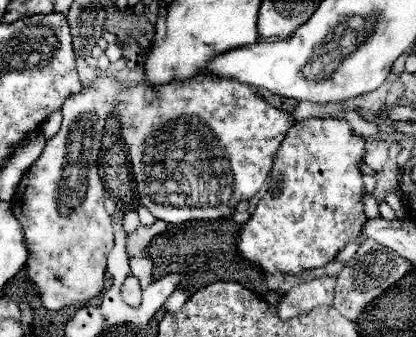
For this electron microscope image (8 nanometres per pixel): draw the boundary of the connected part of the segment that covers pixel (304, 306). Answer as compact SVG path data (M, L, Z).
M322 277L308 283L300 283L286 293L284 301L278 307L280 319L292 319L306 315L316 307L328 307L334 301L334 283L336 277Z

